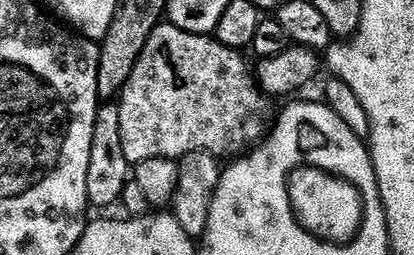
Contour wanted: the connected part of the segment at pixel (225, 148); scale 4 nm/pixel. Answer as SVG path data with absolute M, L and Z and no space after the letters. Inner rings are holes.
M171 23L157 25L118 98L122 151L126 151L129 166L148 159L179 159L188 153L210 153L217 159L243 154L253 144L252 112L258 93L250 78L250 65L240 57L239 52L227 49L215 36L190 34Z

